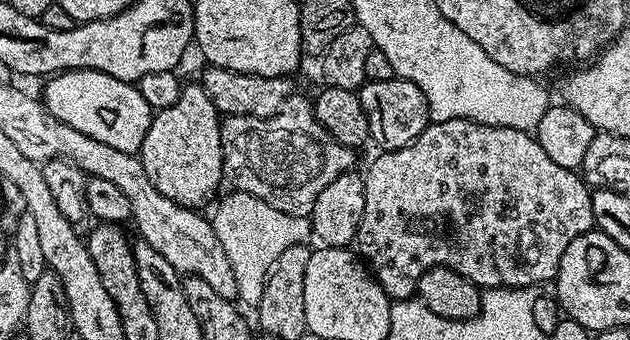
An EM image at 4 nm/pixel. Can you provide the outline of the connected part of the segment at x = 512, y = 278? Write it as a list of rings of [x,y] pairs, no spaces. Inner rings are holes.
[[[461,118],[436,120],[428,123],[426,130],[413,142],[409,142],[409,146],[392,152],[380,151],[378,155],[379,157],[368,166],[367,172],[365,171],[363,176],[365,214],[361,214],[361,226],[357,230],[354,243],[359,244],[358,255],[392,301],[412,299],[419,287],[421,274],[425,274],[430,268],[453,270],[457,274],[469,278],[469,282],[473,282],[481,290],[543,286],[546,280],[547,283],[554,281],[555,276],[559,273],[559,263],[565,250],[569,250],[569,242],[573,242],[573,238],[583,236],[595,228],[593,202],[591,201],[592,189],[587,181],[578,171],[565,166],[557,166],[557,162],[553,162],[553,158],[549,158],[549,154],[545,154],[545,150],[541,150],[539,141],[531,132],[489,126]]]

